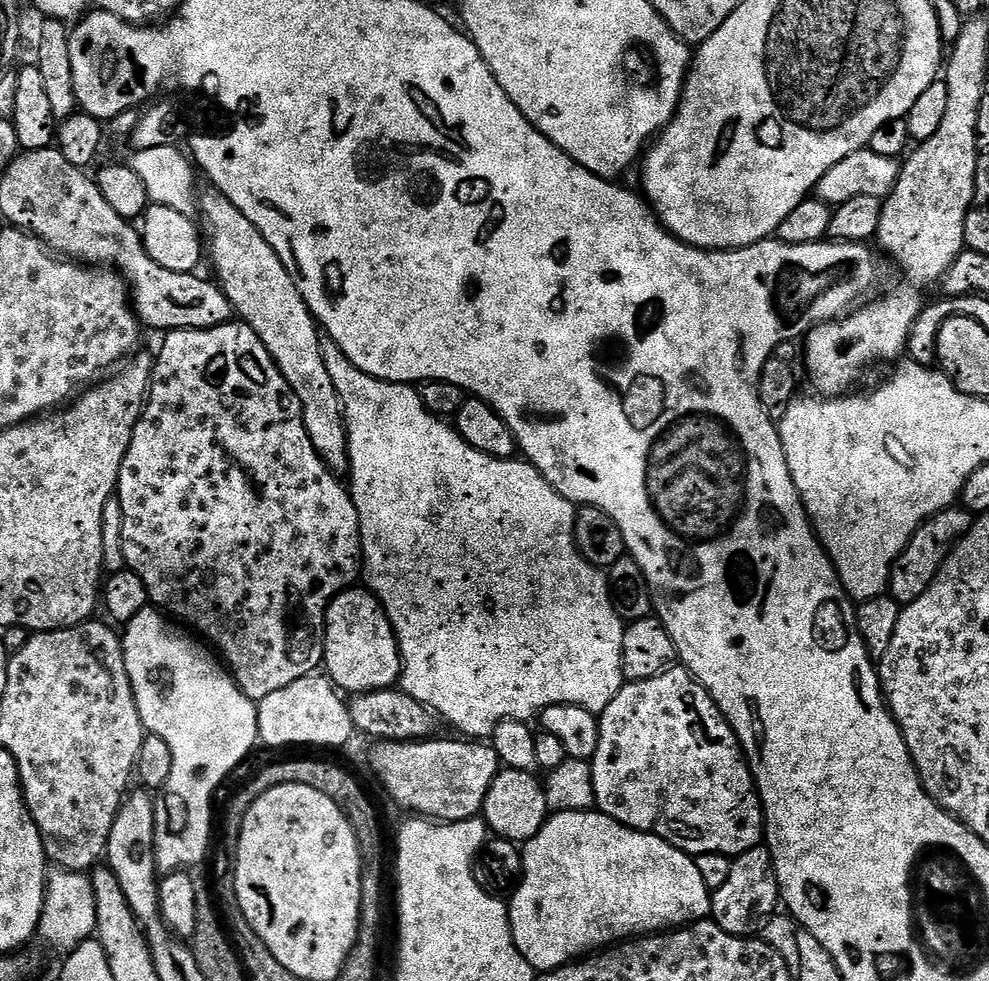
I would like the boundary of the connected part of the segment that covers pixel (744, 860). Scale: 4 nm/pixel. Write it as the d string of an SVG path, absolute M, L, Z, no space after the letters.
M767 847L751 848L741 856L732 860L730 878L726 878L723 886L711 893L712 910L711 919L719 928L729 932L731 936L751 937L752 932L761 927L769 916L777 911L781 903L780 883L776 881L776 871L772 865L772 855Z

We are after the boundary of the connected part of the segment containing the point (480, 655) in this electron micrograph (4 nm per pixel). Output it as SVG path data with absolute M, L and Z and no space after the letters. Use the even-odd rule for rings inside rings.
M321 335L320 349L326 370L330 370L330 382L334 382L334 390L338 390L340 404L344 407L344 425L348 431L348 472L352 476L350 491L360 523L362 572L365 577L368 575L367 587L384 607L396 631L401 662L399 687L410 694L410 698L434 709L447 727L449 724L457 728L461 732L457 733L464 738L491 737L503 720L532 722L541 712L559 704L582 706L597 714L604 712L626 683L622 666L622 638L626 624L608 597L607 575L586 562L576 548L574 522L577 505L558 494L558 490L542 478L531 462L523 458L499 460L474 450L474 446L464 441L447 419L426 410L419 391L413 385L379 380L358 370L329 336Z

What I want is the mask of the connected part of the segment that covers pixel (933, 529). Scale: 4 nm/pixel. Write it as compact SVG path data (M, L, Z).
M960 506L945 508L943 512L937 512L935 516L924 521L908 539L908 544L900 551L899 558L892 563L887 587L892 599L903 606L922 598L922 594L926 594L926 590L936 581L945 555L952 551L960 537L966 535L972 522L973 517Z

